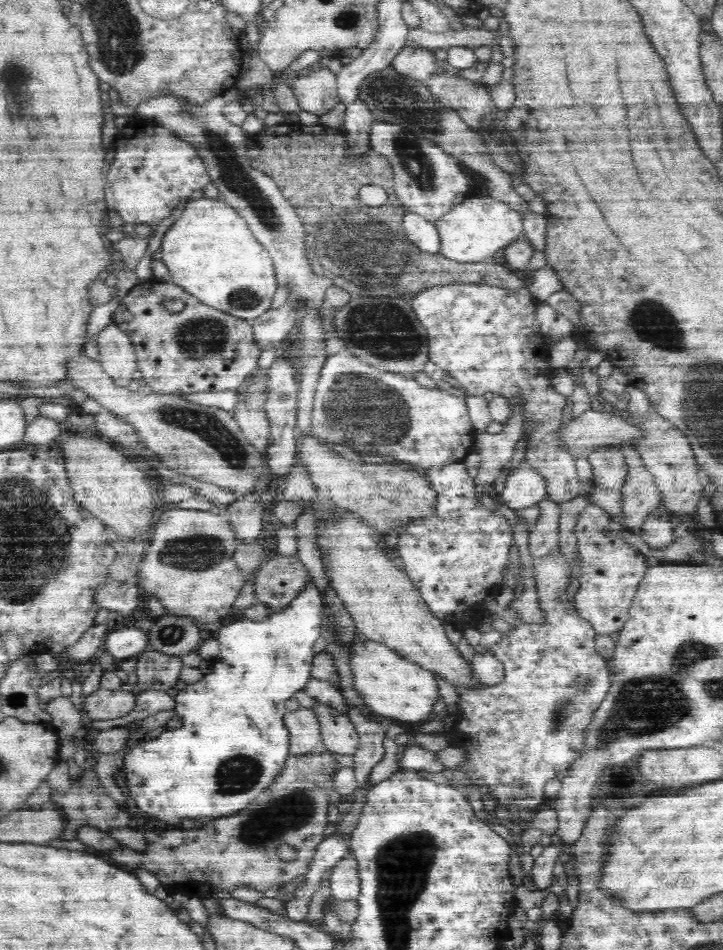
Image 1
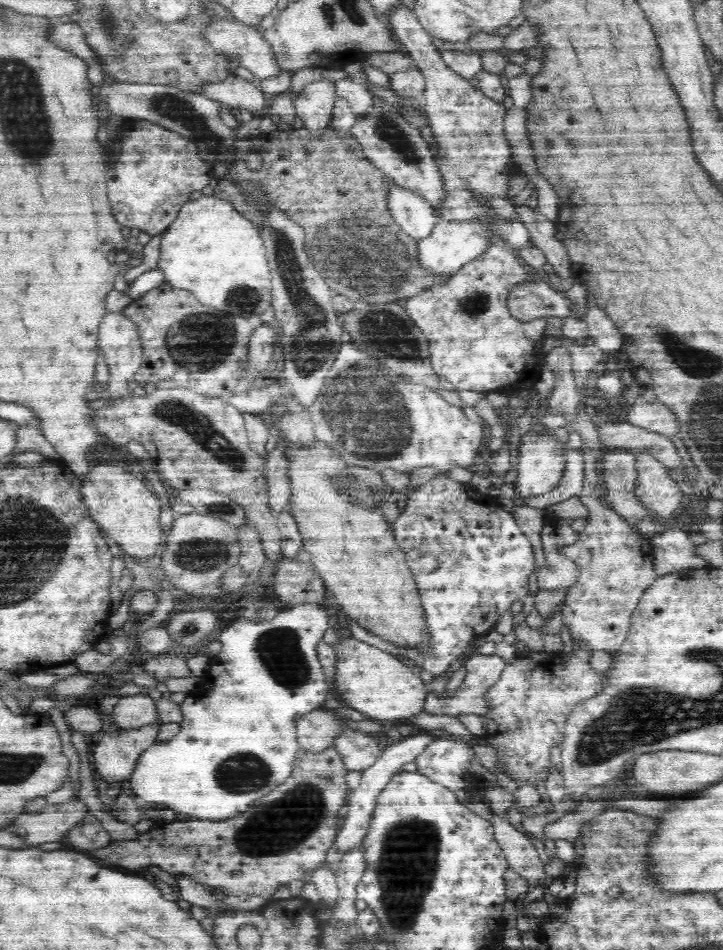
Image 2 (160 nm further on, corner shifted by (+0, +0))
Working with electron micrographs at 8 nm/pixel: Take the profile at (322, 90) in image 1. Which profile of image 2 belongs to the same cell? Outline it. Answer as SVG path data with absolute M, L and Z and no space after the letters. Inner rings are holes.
M323 78L306 84L296 94L296 114L308 129L324 129L324 126L331 122L336 96L337 84L328 79Z

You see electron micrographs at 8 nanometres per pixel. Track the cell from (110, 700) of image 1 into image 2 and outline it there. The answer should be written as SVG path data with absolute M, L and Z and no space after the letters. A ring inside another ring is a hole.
M134 694L121 697L118 704L110 710L110 714L105 714L101 708L97 711L120 729L139 728L146 724L159 723L153 702L148 695Z

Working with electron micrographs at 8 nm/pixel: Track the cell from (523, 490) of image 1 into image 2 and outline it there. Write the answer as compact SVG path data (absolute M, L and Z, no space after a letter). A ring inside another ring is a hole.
M528 432L522 438L519 446L518 469L510 476L514 483L514 491L518 498L528 499L532 496L539 496L551 492L558 486L564 470L563 446L556 441L553 433L536 437L534 433Z

